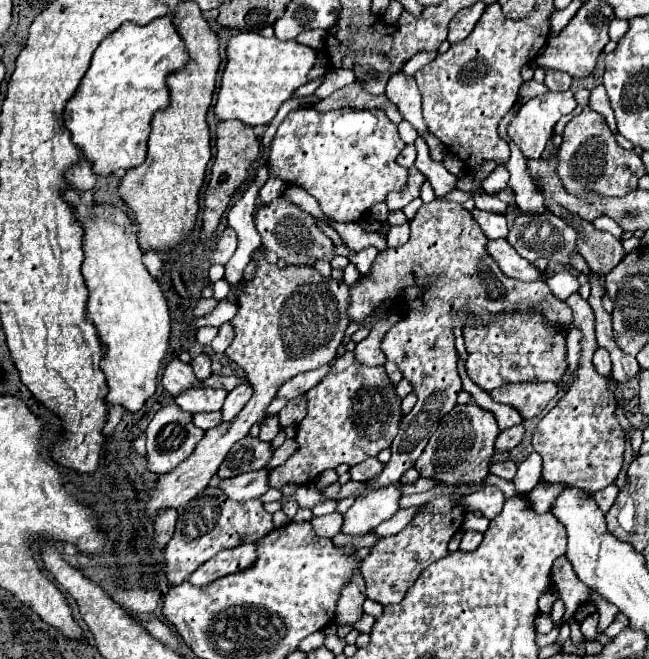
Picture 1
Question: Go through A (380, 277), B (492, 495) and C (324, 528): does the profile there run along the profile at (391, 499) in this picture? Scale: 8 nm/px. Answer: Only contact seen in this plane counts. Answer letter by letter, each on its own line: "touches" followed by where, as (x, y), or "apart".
A: touches (376, 490)
B: apart
C: touches (341, 523)

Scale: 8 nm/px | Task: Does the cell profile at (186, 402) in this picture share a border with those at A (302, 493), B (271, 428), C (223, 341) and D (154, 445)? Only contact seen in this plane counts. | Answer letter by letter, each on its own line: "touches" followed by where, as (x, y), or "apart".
A: apart
B: apart
C: apart
D: touches (181, 408)

